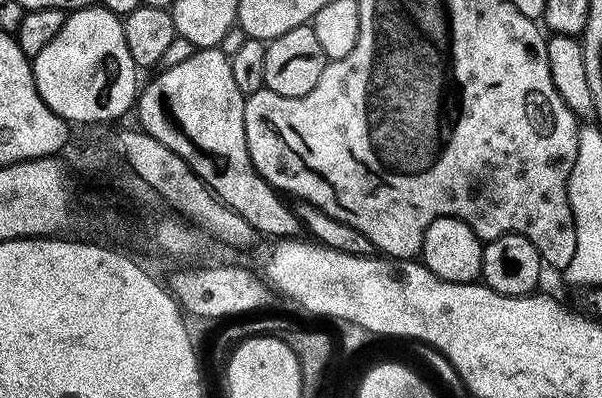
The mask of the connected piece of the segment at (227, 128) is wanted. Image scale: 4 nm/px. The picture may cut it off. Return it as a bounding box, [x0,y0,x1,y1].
[134,47,302,238]

